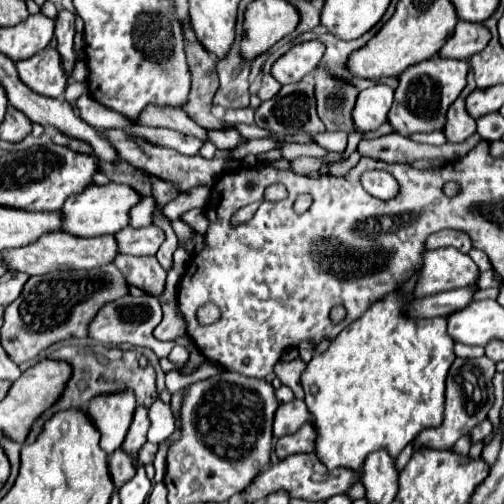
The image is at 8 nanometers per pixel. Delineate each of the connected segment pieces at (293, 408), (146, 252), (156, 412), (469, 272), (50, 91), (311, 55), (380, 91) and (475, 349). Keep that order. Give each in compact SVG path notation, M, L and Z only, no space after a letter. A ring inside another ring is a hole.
M295 398L289 404L281 404L275 412L275 422L273 422L273 434L277 438L287 436L297 432L297 428L301 428L301 424L305 424L311 418L309 408L303 400Z
M145 226L145 228L123 228L121 232L115 234L117 244L121 254L131 254L131 256L155 256L159 246L165 240L165 234L155 228L155 226ZM159 232L159 236L151 234Z
M159 398L149 408L149 420L151 420L149 442L153 442L153 444L161 444L175 430L175 418L173 418L171 406Z
M437 248L425 252L419 282L413 290L415 296L431 296L453 288L469 286L479 280L477 264L457 248Z
M45 48L33 58L15 64L21 80L37 94L57 98L65 92L67 76L61 70L61 58L55 48Z
M319 40L295 44L271 66L271 74L279 84L299 82L305 74L317 68L323 52L325 52L325 46Z
M385 84L371 86L357 96L357 104L353 108L353 132L349 134L349 144L345 154L349 156L357 144L363 140L365 132L375 132L381 124L387 122L387 112L393 102L393 90Z
M455 344L455 354L461 358L477 358L483 356L481 346L467 346L467 344Z

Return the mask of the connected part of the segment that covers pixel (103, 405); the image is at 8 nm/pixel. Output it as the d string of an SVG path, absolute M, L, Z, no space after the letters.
M125 388L125 392L111 392L109 396L95 396L89 402L87 412L91 420L97 422L95 426L101 432L101 448L105 448L105 452L113 454L123 444L135 406L137 400L129 388Z

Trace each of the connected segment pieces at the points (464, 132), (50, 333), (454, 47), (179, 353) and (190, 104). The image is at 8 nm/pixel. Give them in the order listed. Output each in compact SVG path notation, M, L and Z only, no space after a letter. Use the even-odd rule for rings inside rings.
M459 96L455 104L451 104L447 112L447 124L445 124L445 136L449 142L463 142L477 130L477 124L469 112L465 112L465 100Z
M113 264L89 272L73 270L73 272L49 272L41 276L31 276L23 286L21 296L5 308L1 344L7 356L15 364L23 364L59 340L65 340L69 336L85 338L87 324L93 320L101 304L117 300L125 294L127 294L127 282ZM73 310L75 310L75 320L73 320Z
M457 22L455 32L449 36L445 46L439 50L439 58L467 60L473 54L481 52L489 40L491 40L491 34L481 24Z
M176 344L170 352L168 359L174 364L183 365L189 359L189 352L183 346Z
M185 38L185 54L189 60L189 72L191 72L191 92L189 100L185 104L185 112L193 122L197 122L203 128L225 128L223 120L217 120L211 114L211 100L213 94L219 88L217 72L215 72L215 56L211 52L205 52L197 40Z

